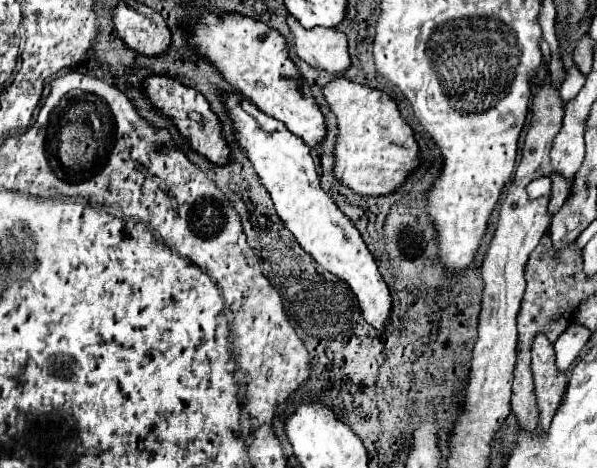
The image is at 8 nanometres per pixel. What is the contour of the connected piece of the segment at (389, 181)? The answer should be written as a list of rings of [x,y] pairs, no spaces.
[[[347,78],[331,80],[323,88],[323,94],[329,108],[339,120],[335,176],[359,194],[393,194],[423,162],[413,130],[407,126],[405,120],[401,120],[397,104],[391,100],[389,94],[365,84],[355,84]]]

